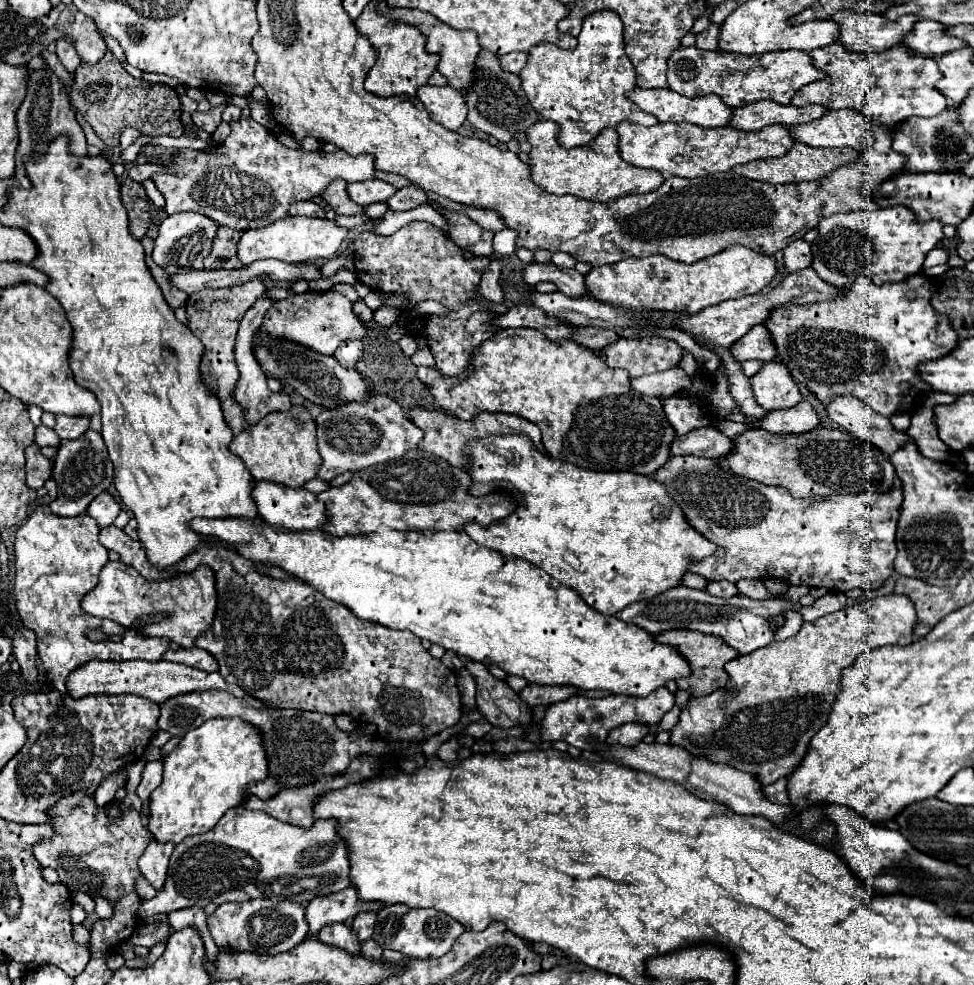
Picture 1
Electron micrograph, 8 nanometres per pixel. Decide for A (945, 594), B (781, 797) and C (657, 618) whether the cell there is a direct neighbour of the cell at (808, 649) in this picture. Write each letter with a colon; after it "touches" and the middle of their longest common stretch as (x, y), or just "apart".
A: touches (914, 609)
B: touches (773, 781)
C: touches (756, 649)

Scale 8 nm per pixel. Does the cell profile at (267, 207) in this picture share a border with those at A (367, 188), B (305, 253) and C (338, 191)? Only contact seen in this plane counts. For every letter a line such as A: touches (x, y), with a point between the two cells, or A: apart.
A: touches (359, 181)
B: touches (265, 225)
C: touches (332, 181)

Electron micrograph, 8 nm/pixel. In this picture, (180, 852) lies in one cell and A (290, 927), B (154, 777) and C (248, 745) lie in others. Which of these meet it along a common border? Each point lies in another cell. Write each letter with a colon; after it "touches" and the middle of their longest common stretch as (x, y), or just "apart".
A: touches (261, 897)
B: apart
C: touches (208, 830)

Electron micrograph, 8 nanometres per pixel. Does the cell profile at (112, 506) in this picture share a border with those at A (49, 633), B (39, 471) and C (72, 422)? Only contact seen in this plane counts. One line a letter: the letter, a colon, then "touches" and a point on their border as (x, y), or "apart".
A: touches (94, 519)
B: apart
C: apart

